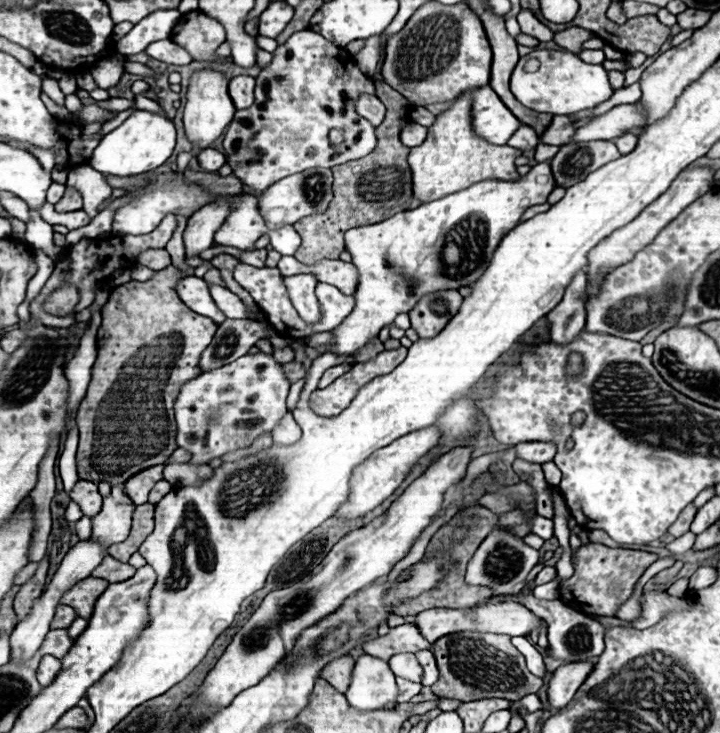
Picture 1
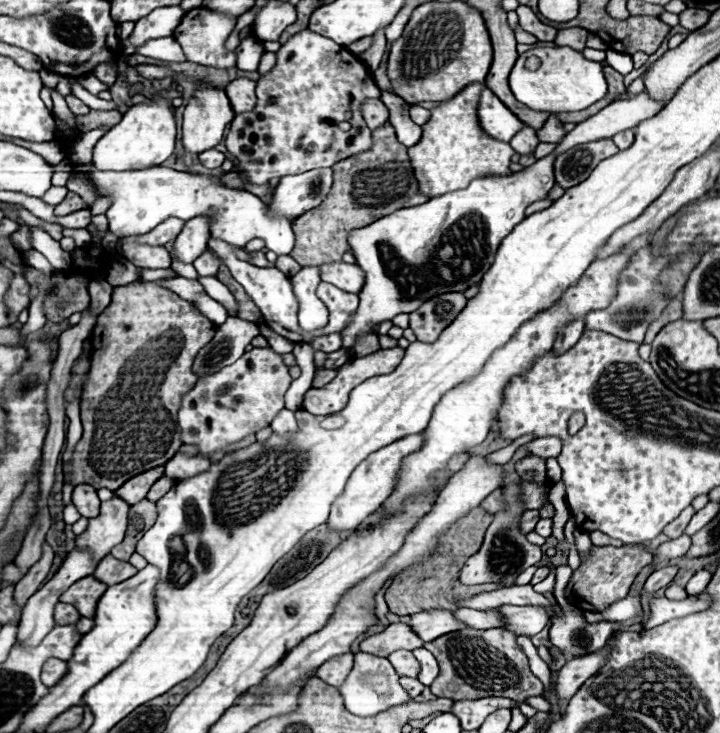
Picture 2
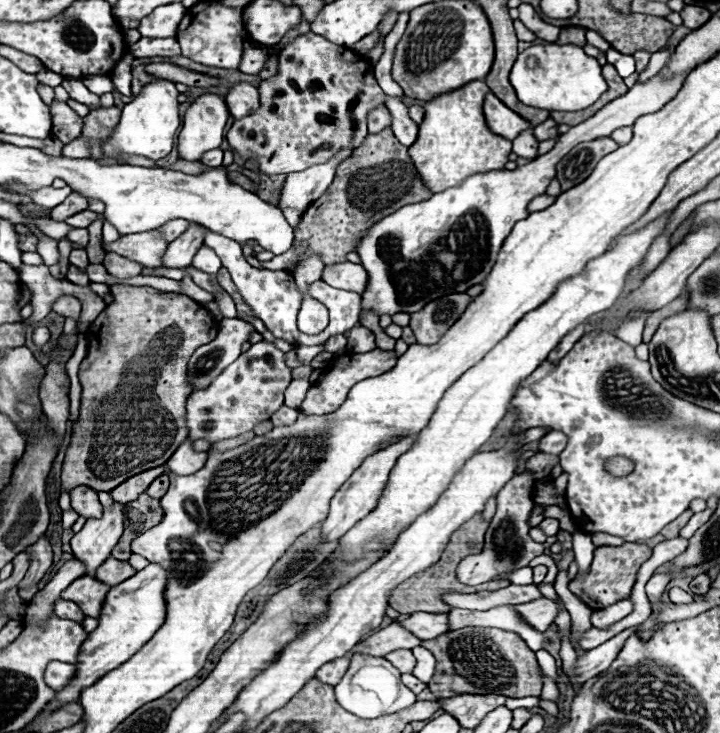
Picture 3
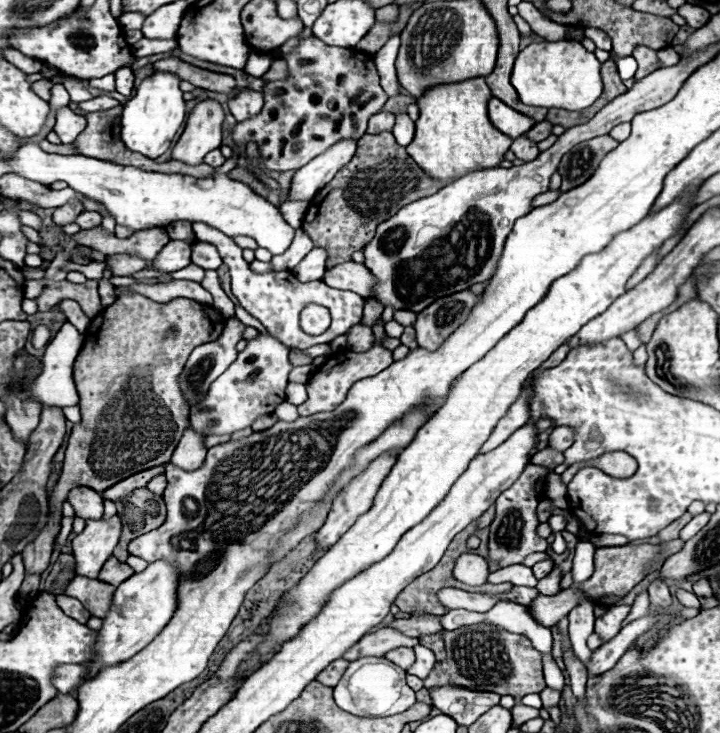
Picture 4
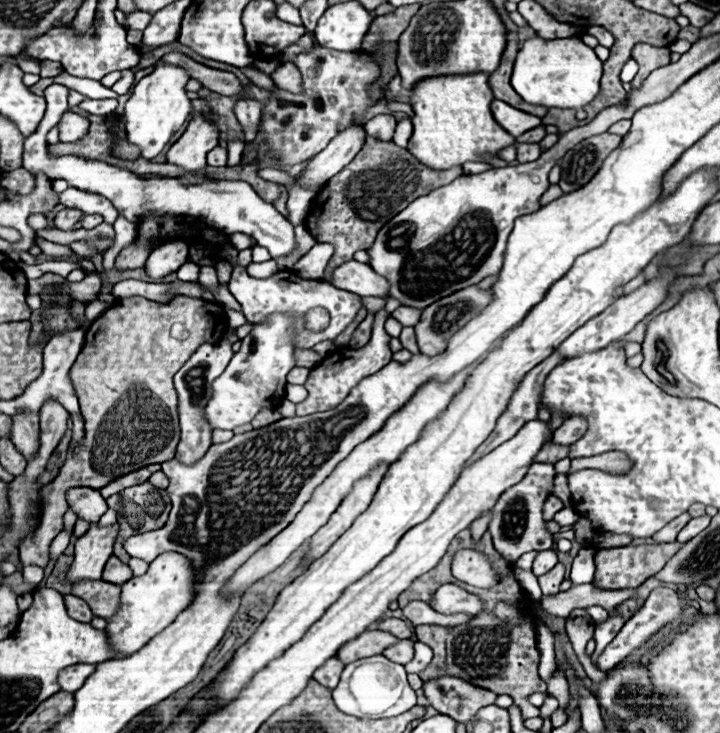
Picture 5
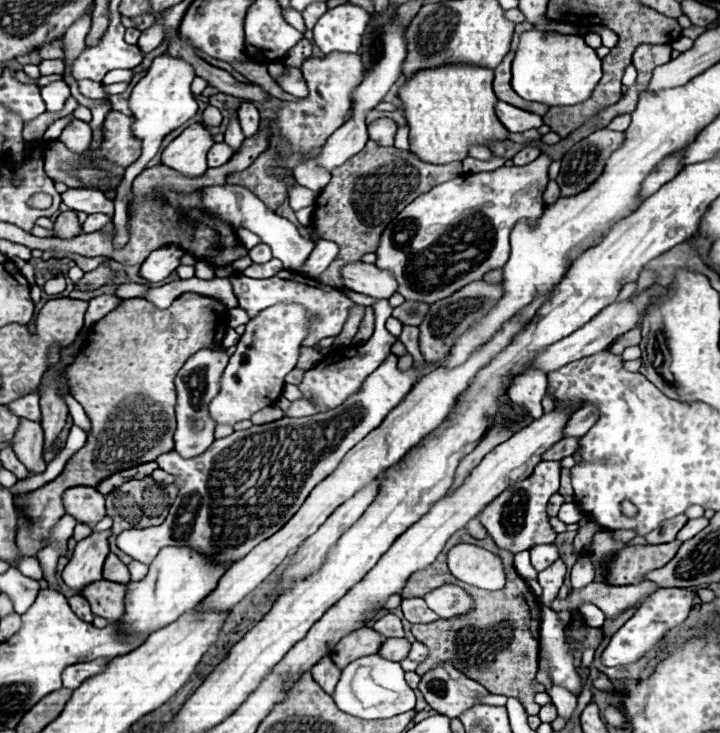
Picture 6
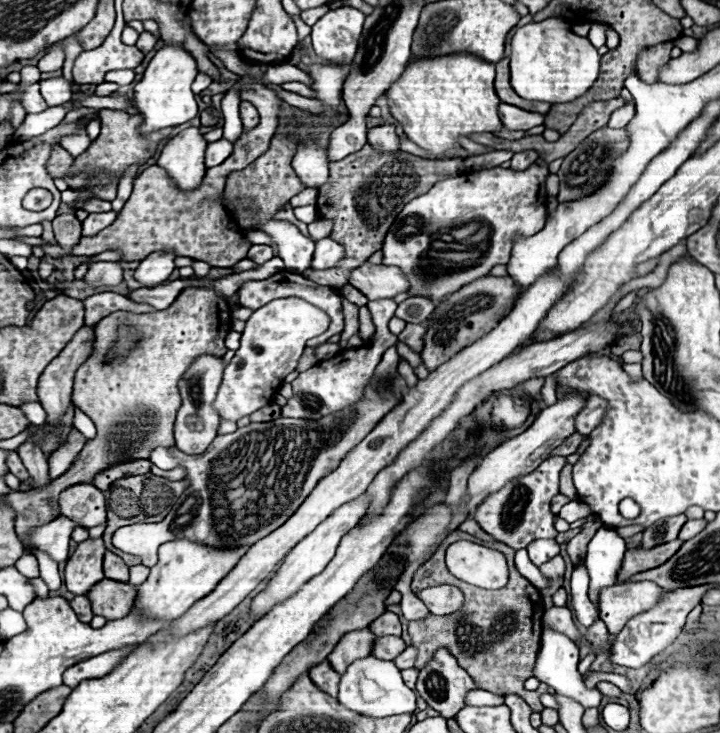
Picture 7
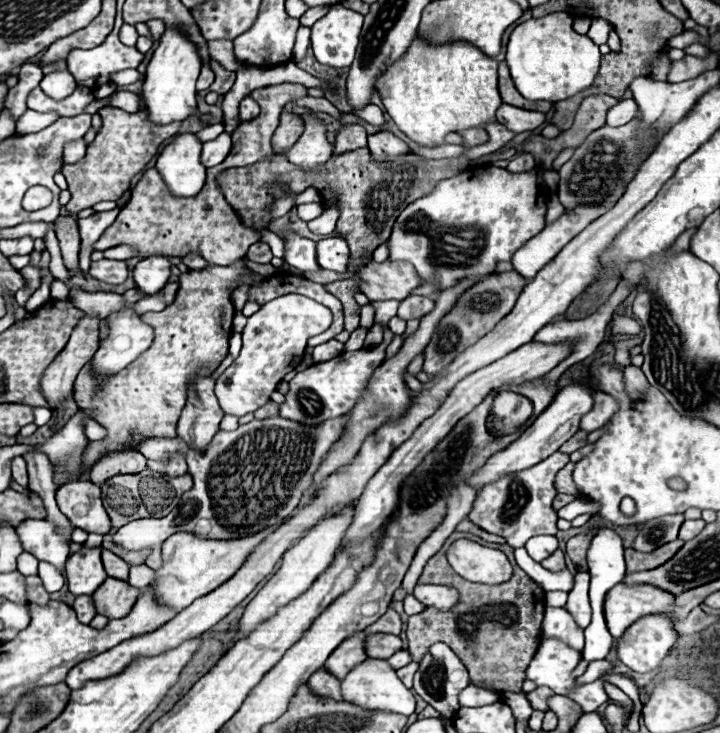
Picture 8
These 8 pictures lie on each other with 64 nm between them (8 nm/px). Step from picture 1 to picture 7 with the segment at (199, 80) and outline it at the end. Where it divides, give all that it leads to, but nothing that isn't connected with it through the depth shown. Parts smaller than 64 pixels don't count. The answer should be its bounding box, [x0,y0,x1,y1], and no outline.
[158,128,208,192]

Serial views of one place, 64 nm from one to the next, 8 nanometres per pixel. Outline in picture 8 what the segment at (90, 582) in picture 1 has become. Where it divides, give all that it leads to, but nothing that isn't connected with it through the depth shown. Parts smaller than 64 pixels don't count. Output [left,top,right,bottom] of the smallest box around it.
[92,578,142,620]

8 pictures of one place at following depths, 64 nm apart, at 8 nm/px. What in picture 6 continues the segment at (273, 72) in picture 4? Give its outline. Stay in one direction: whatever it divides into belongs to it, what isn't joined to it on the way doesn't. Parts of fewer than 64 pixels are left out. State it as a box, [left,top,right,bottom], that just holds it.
[278,66,308,98]

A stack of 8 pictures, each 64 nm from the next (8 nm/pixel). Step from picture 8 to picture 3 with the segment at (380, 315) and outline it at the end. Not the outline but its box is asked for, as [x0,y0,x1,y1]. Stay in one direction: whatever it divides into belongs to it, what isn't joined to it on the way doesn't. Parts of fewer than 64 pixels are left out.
[298,348,396,414]

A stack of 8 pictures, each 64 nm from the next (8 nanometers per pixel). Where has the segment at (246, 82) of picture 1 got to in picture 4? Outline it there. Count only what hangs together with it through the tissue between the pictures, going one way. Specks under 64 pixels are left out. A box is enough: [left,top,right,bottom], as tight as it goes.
[230,90,262,122]

